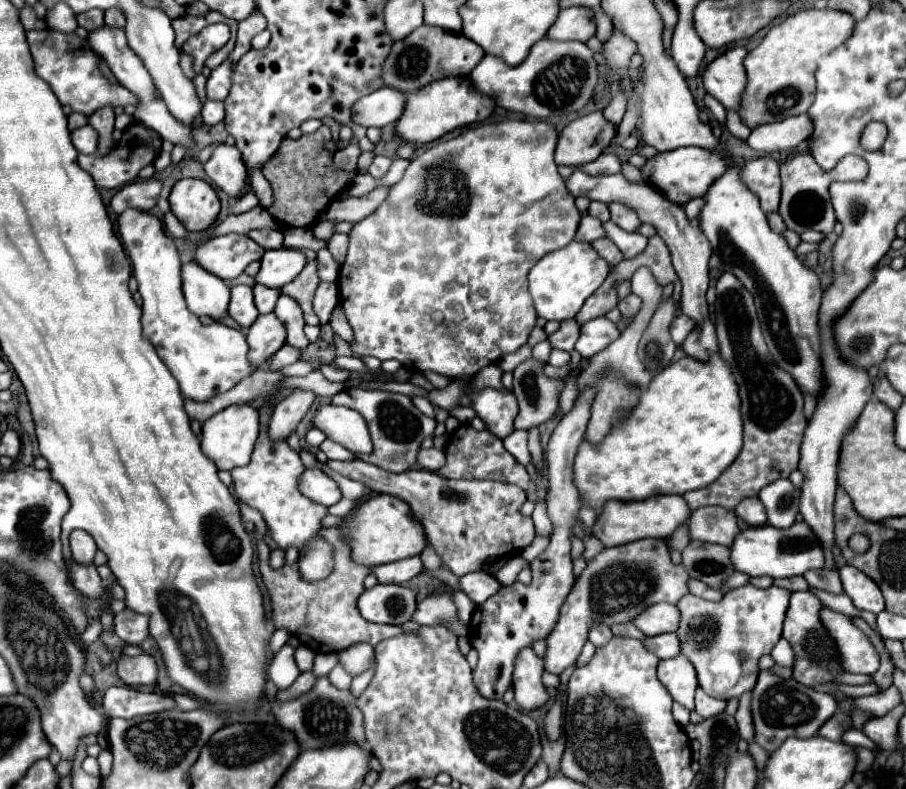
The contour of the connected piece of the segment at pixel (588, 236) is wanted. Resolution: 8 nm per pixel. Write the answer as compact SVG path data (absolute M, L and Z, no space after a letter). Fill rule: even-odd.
M583 215L575 239L577 239L577 241L593 243L593 241L603 239L603 237L607 237L607 233L605 233L605 229L603 229L603 223L601 223L601 221L595 221L595 217L591 217L591 215Z

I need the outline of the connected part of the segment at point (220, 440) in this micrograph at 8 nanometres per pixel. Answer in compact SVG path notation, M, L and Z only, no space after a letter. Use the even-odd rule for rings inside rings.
M231 405L213 417L209 417L201 427L201 447L211 461L215 461L217 469L231 471L233 467L247 465L253 453L255 439L259 435L259 413L251 405Z

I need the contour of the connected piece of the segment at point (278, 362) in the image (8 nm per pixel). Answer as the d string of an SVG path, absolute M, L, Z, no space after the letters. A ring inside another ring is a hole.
M285 343L285 345L273 355L269 369L271 369L271 371L277 371L277 369L281 369L281 367L285 367L285 365L291 365L291 363L299 361L301 355L303 355L303 351L299 351L299 349L295 349L293 345L287 345L287 343Z

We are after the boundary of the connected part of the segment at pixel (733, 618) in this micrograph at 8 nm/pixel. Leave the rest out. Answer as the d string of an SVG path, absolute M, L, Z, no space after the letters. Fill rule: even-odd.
M747 583L727 591L717 603L691 593L677 603L681 611L681 623L677 629L681 653L693 663L699 687L707 695L729 701L733 697L739 699L743 693L755 687L761 655L771 653L781 637L789 597L791 591L783 587L771 585L769 589L759 589Z

